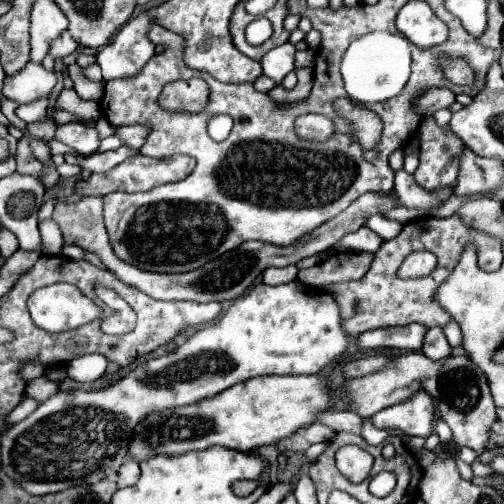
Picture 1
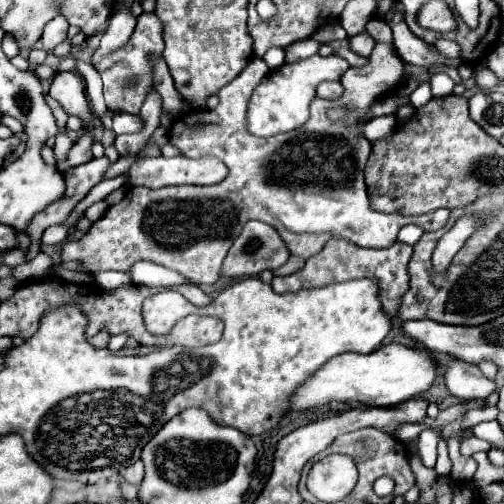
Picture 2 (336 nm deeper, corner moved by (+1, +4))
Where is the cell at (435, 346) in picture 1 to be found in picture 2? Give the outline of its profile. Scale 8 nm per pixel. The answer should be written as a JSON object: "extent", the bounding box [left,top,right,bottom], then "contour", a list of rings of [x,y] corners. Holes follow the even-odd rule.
{"extent":[443,360,495,400],"contour":[[[449,360],[445,364],[443,378],[447,390],[461,400],[479,400],[495,390],[493,380],[485,378],[475,364],[467,364],[463,360]]]}

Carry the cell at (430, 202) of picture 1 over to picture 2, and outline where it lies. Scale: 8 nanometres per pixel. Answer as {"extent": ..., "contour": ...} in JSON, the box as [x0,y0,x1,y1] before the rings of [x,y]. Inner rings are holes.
{"extent":[363,116,395,142],"contour":[[[379,116],[363,126],[363,136],[369,138],[371,142],[377,142],[389,138],[393,130],[395,130],[395,116]]]}

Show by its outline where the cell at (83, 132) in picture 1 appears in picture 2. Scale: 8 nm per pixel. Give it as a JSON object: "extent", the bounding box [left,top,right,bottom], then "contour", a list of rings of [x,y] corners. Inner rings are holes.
{"extent":[113,112,141,134],"contour":[[[113,112],[113,134],[131,134],[131,132],[139,132],[141,126],[141,118],[133,116],[129,112]]]}

